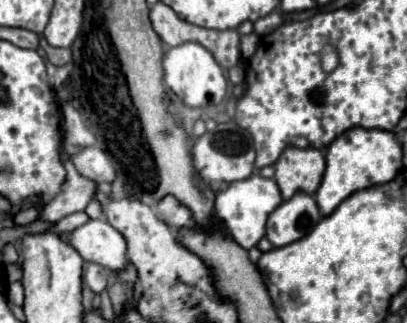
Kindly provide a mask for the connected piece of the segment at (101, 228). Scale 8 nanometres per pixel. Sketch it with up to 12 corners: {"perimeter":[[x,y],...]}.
{"perimeter":[[88,220],[70,246],[110,270],[126,266],[126,242],[106,220]]}

